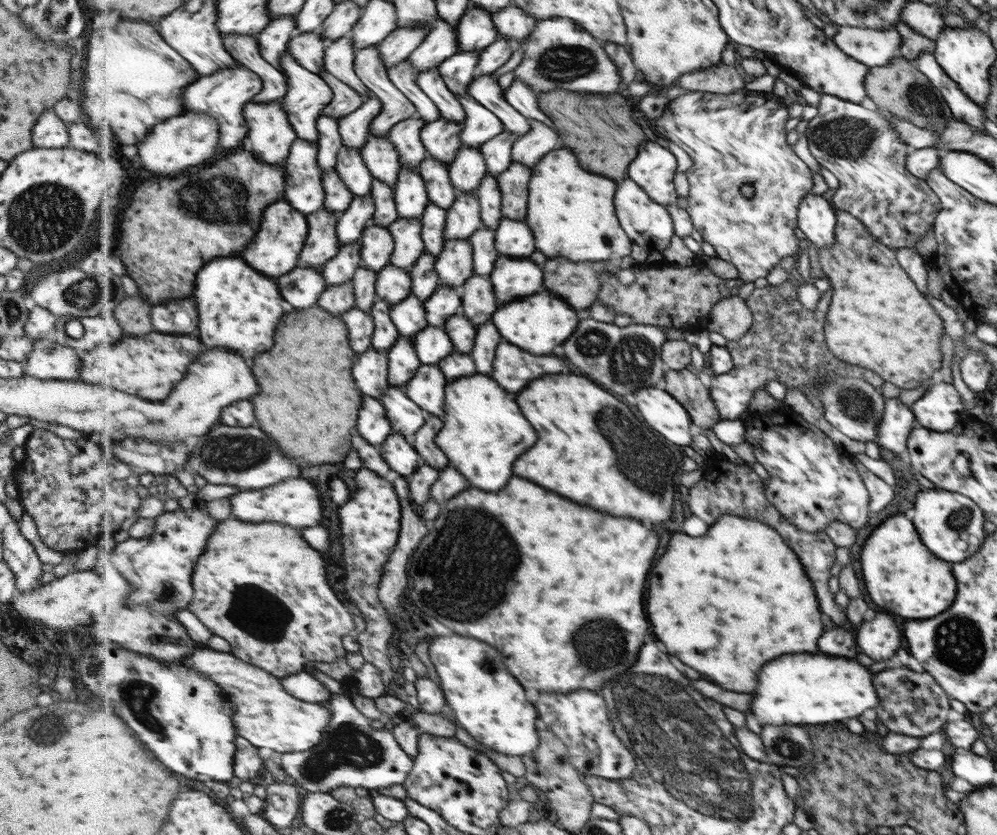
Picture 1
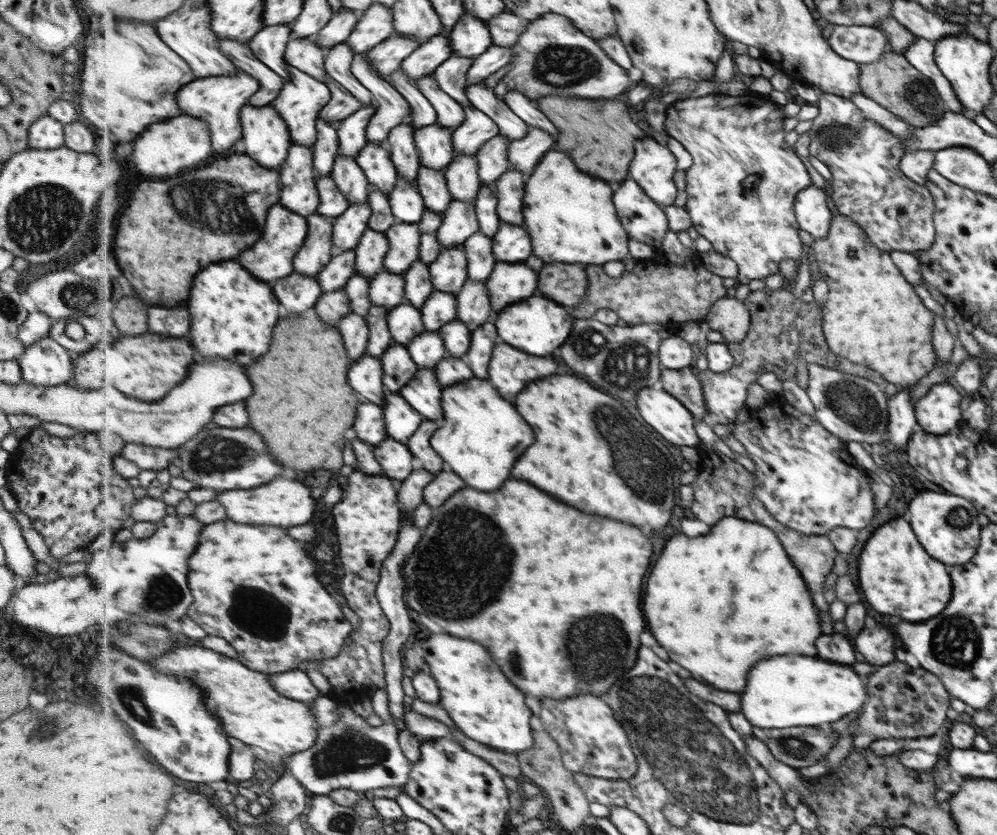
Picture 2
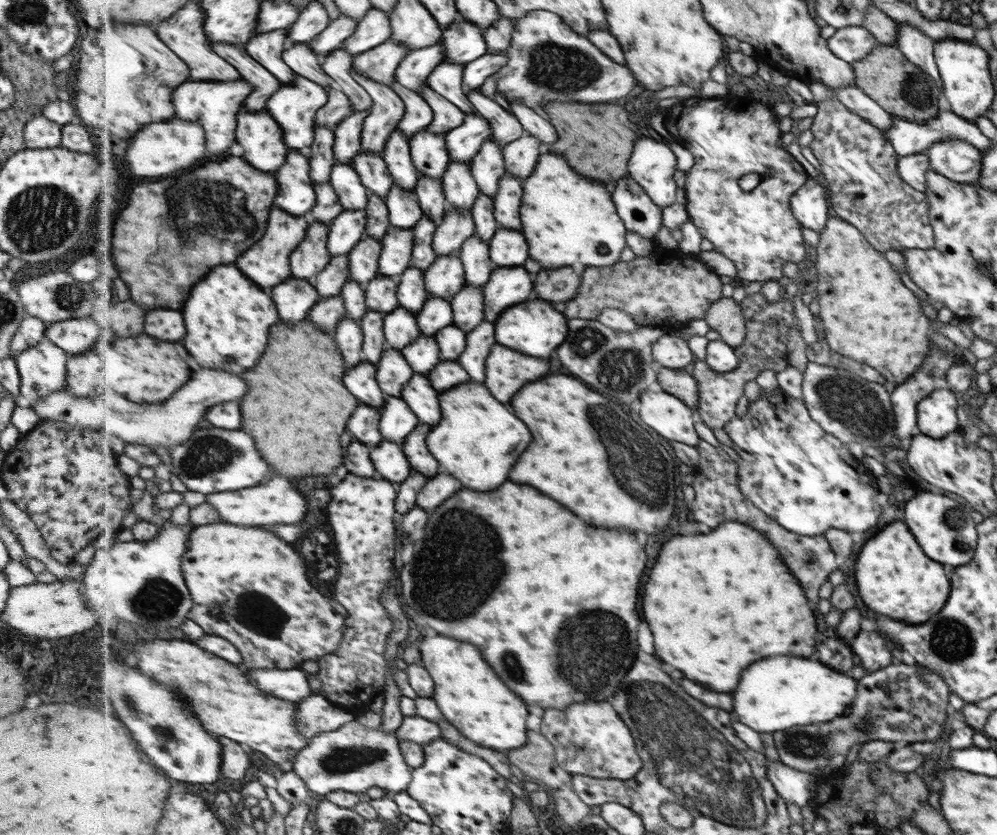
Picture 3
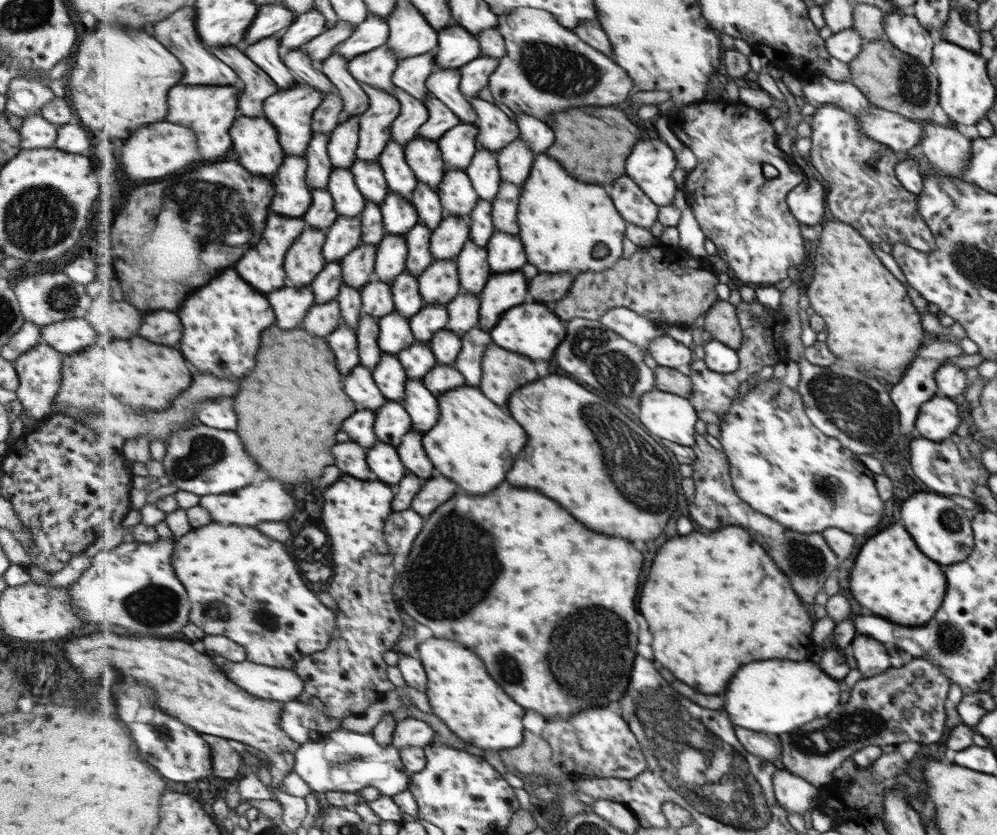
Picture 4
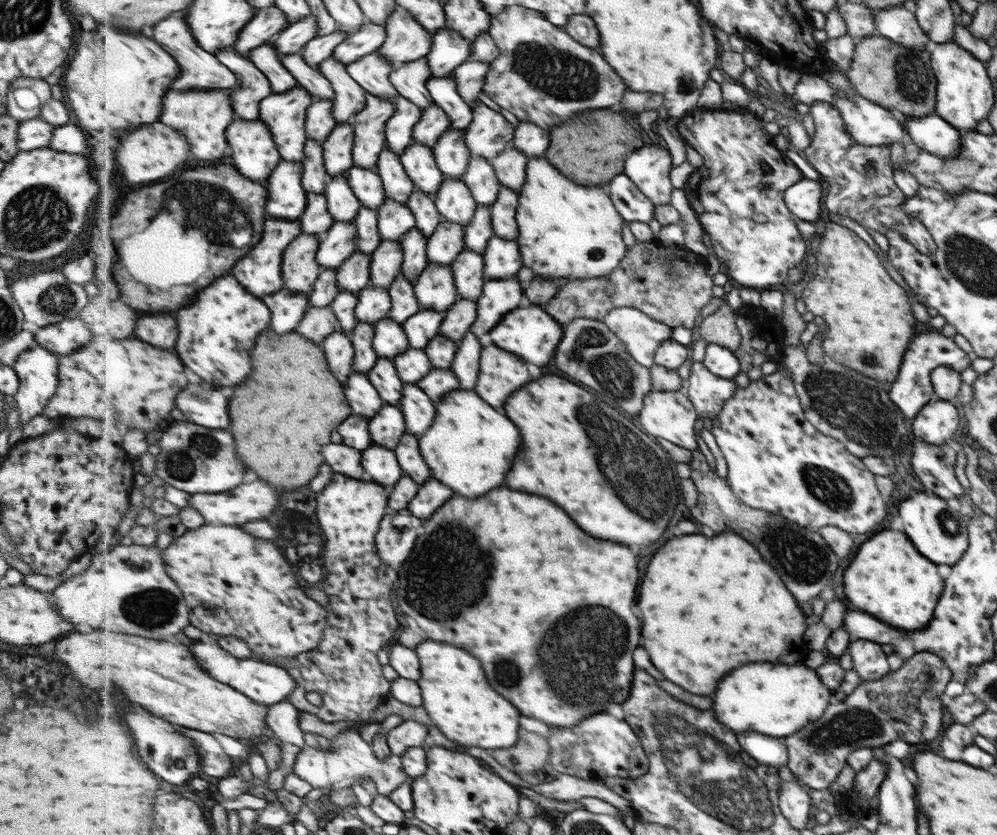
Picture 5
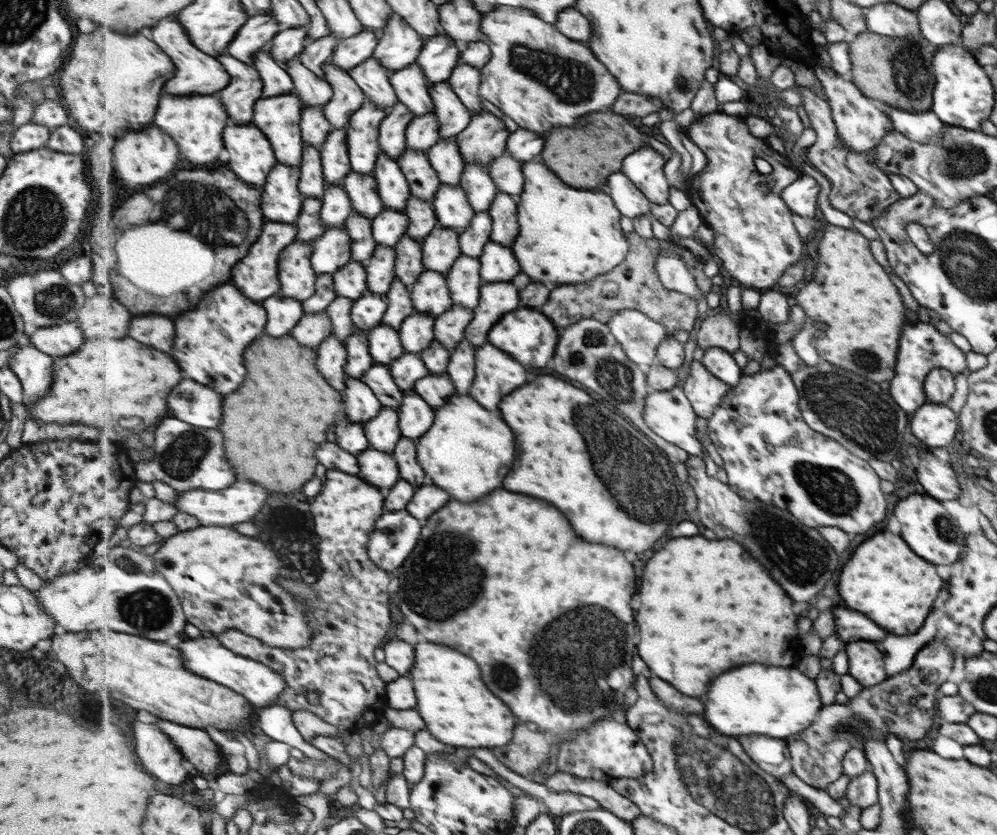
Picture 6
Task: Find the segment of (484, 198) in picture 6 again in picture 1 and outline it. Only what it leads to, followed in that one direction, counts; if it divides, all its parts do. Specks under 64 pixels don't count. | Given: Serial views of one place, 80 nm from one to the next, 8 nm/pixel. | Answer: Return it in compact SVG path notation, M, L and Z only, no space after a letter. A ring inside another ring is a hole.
M503 131L495 135L480 147L480 152L488 166L488 175L498 177L511 166L513 160L513 145L520 139L517 133Z

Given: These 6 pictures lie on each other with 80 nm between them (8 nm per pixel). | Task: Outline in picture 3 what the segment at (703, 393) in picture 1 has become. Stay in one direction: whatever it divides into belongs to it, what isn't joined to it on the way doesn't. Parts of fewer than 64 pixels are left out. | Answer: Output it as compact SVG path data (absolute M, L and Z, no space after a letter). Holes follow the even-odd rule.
M659 368L659 384L662 390L688 403L693 410L700 405L700 386L690 370Z

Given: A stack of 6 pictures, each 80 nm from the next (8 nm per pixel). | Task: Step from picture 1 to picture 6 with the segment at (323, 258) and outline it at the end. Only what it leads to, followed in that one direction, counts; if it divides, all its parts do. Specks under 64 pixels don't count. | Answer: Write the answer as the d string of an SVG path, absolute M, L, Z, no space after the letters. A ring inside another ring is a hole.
M293 241L280 256L280 293L304 301L316 293L318 274L313 268L314 241Z

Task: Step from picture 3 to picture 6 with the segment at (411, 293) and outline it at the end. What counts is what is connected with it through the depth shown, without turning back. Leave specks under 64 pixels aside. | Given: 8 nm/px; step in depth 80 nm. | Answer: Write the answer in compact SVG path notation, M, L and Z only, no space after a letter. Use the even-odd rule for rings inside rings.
M396 278L385 296L388 300L389 308L382 322L399 331L403 321L416 313L411 287Z

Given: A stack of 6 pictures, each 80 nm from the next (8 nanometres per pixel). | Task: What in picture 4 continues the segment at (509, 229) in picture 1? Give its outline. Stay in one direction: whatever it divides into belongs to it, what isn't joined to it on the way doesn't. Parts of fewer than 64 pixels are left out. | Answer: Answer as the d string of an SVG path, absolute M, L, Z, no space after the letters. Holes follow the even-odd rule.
M497 231L486 249L493 274L520 271L528 263L528 254L520 235Z

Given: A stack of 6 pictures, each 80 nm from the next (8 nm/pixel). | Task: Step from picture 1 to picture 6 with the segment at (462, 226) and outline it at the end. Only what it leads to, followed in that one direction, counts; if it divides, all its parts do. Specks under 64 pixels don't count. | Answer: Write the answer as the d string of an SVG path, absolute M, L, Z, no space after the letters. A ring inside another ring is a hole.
M440 226L422 244L426 270L448 273L463 254L460 233Z

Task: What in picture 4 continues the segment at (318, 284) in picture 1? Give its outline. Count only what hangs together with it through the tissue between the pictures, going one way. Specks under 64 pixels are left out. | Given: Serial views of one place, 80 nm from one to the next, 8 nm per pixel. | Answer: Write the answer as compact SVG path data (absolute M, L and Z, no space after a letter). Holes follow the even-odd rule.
M286 286L269 294L273 308L277 310L277 324L281 328L297 328L304 322L309 309L316 304L311 287Z

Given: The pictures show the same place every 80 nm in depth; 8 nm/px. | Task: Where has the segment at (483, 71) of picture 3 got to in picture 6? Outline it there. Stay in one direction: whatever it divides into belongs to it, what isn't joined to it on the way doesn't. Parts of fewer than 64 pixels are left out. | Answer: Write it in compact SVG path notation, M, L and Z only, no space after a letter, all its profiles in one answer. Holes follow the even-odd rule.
M460 63L452 72L451 78L448 81L453 88L453 92L459 96L459 100L469 108L473 114L479 114L484 111L481 104L482 97L480 96L479 88L481 87L482 72L475 65Z

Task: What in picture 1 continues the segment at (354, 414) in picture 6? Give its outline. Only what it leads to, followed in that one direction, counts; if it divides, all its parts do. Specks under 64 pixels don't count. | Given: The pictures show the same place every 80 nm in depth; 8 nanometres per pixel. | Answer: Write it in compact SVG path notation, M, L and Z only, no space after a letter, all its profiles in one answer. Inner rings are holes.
M372 347L357 356L357 366L353 374L357 374L357 384L365 395L373 396L381 401L389 382L389 357L387 351Z

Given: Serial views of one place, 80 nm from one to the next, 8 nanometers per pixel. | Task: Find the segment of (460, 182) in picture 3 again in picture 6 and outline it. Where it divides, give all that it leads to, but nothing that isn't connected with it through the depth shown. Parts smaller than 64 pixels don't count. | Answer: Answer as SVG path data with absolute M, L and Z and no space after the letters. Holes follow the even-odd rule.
M442 183L431 203L436 210L439 226L460 234L471 225L477 213L460 184L451 186Z

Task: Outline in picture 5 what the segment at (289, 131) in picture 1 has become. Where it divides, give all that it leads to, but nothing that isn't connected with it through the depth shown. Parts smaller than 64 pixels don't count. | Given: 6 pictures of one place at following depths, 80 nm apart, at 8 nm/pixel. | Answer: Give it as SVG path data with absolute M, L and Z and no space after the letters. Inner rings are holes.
M237 119L228 128L228 141L232 150L231 163L251 180L266 183L282 161L272 130L261 120Z

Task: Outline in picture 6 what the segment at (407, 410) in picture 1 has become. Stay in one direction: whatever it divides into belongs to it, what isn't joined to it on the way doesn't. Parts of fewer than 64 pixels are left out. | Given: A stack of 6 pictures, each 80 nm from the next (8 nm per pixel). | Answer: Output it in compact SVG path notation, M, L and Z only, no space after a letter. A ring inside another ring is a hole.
M383 407L375 418L364 423L364 427L371 448L383 452L393 453L404 436L398 409L391 407Z

